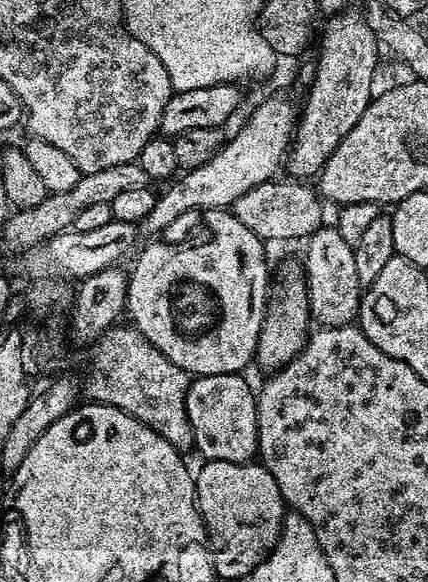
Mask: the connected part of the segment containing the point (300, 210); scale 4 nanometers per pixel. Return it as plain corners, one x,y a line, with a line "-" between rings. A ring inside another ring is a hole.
271,179
252,187
252,191
244,191
240,199
236,199
232,212
252,235
256,235
262,242
294,241
297,237
308,239
317,229
323,228
322,205
323,198
313,184
302,179
285,179
278,181

